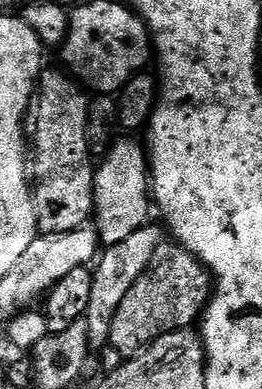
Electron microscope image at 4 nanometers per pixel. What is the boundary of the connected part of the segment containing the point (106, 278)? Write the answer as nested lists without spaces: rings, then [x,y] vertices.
[[[153,225],[141,226],[135,232],[131,232],[131,236],[127,236],[127,240],[119,240],[119,244],[114,246],[105,246],[103,253],[96,259],[93,283],[91,284],[91,304],[87,304],[87,312],[83,319],[87,324],[89,345],[94,351],[101,352],[109,346],[111,324],[115,320],[115,312],[119,312],[119,304],[123,304],[123,296],[127,296],[127,292],[131,292],[135,280],[139,280],[139,276],[143,276],[143,272],[151,264],[155,252],[163,245],[162,227]]]

